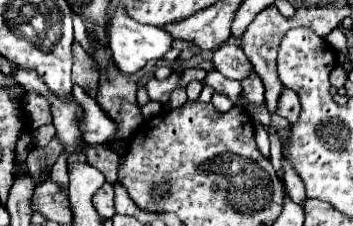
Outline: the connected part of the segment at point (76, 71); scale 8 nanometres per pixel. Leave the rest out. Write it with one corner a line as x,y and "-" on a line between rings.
79,43
73,45
73,83
79,85
89,97
97,97
99,71
97,63
83,51

